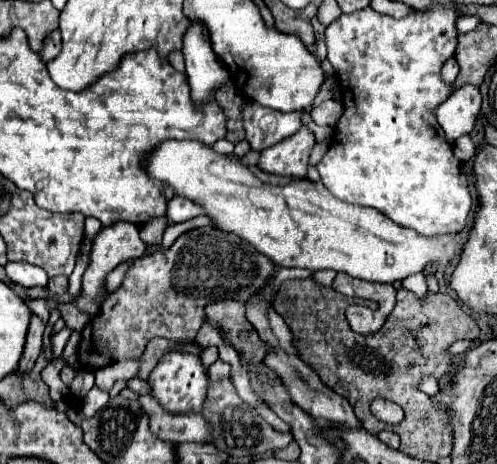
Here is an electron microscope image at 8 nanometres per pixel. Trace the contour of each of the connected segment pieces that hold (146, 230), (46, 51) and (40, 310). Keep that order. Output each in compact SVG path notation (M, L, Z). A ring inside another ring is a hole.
M158 217L158 219L152 219L148 221L142 231L140 231L140 237L144 243L152 243L152 245L160 245L160 239L162 239L162 233L168 225L168 219L166 217Z
M54 29L46 39L44 39L44 49L42 49L42 59L44 61L52 61L62 49L62 37L60 31Z
M40 299L28 301L28 307L44 321L44 325L50 325L50 323L48 323L48 321L50 321L50 309L48 309L48 305L46 305L44 301L40 301Z

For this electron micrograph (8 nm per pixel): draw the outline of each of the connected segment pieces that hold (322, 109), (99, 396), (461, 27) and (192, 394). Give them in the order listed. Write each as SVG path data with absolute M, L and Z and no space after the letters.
M328 99L318 109L312 111L312 119L316 125L334 127L340 115L342 115L342 101L336 101L336 99Z
M92 387L82 401L84 417L94 417L94 413L98 413L98 409L102 409L106 405L106 401L108 401L108 393L100 391L98 387Z
M458 17L458 21L456 21L456 31L458 31L458 35L468 33L468 31L472 31L478 23L480 23L478 17Z
M168 351L160 357L160 361L154 365L154 369L148 375L150 395L170 413L200 413L202 405L206 401L208 393L208 369L202 365L198 355L186 353L186 351Z

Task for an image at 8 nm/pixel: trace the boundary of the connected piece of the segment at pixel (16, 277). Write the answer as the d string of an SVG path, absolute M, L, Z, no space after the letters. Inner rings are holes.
M18 261L18 263L8 263L6 265L6 273L10 277L10 281L22 285L22 287L46 287L48 285L48 277L44 269L38 269L36 265Z

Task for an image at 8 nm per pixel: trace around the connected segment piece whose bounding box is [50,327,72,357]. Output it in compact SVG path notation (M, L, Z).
M64 327L64 329L56 331L56 333L50 331L50 341L52 341L52 347L54 347L54 357L60 357L60 353L62 353L62 349L64 349L70 333L72 333L72 331L70 331L68 327Z

